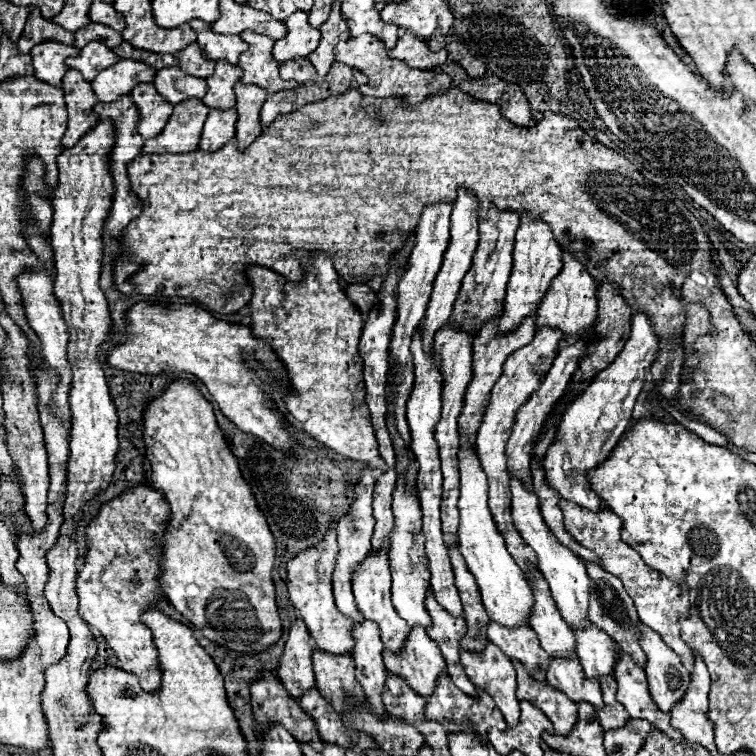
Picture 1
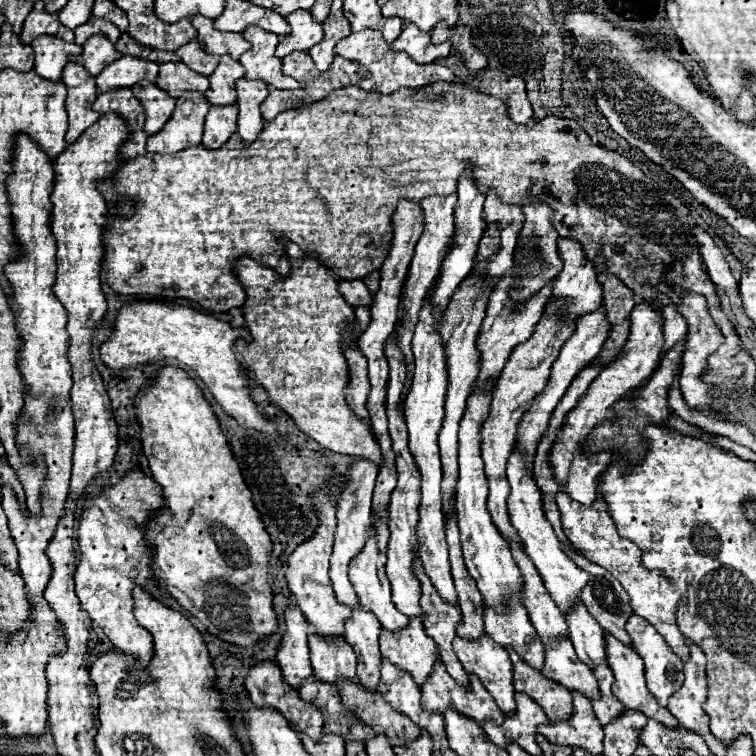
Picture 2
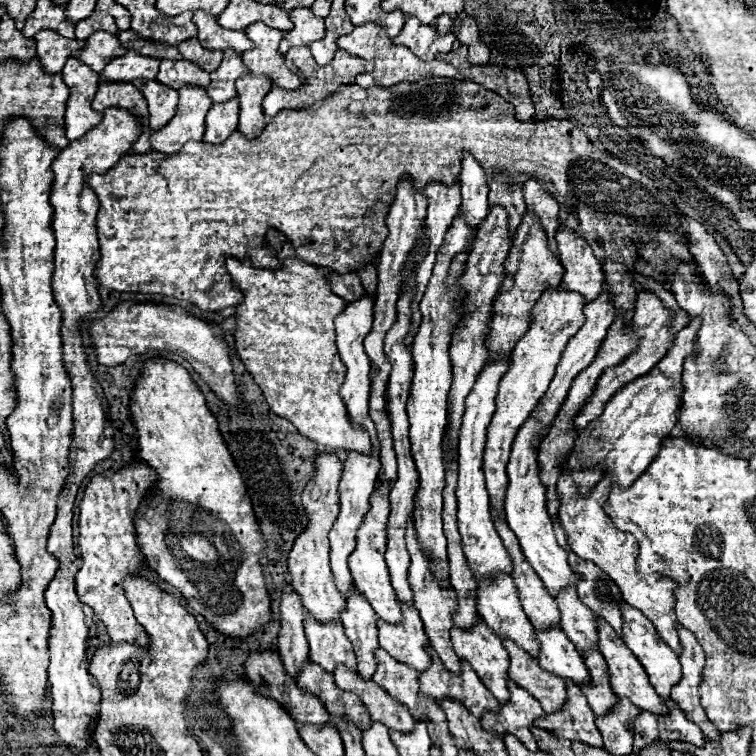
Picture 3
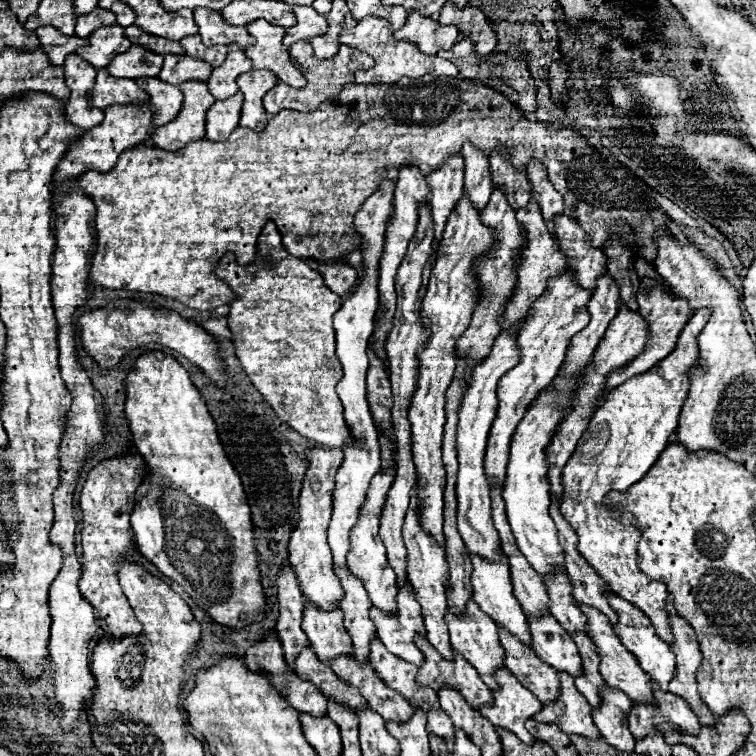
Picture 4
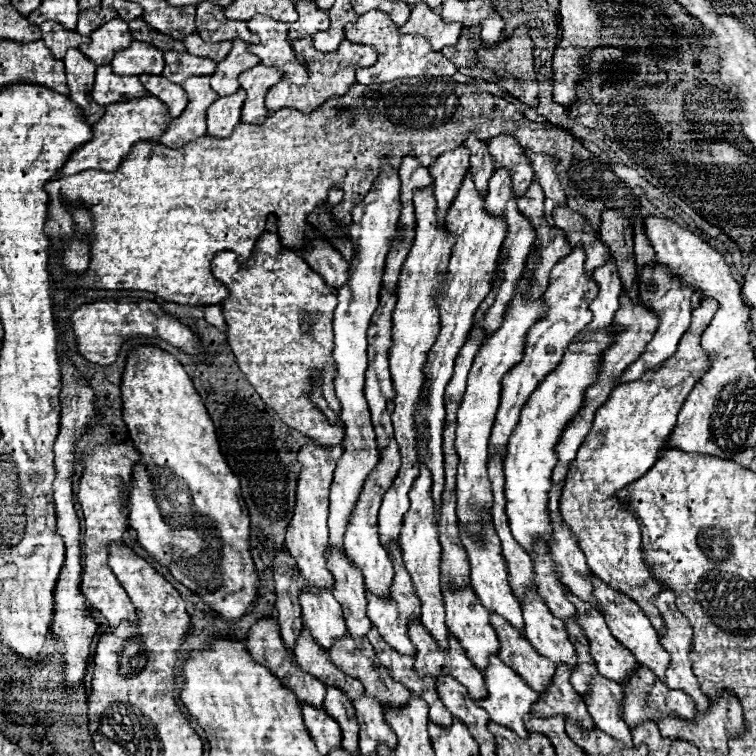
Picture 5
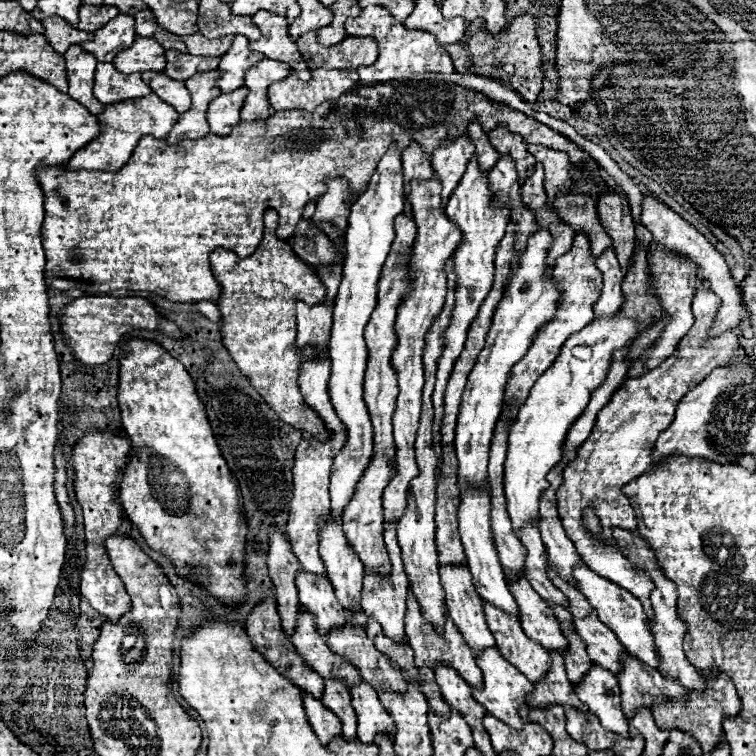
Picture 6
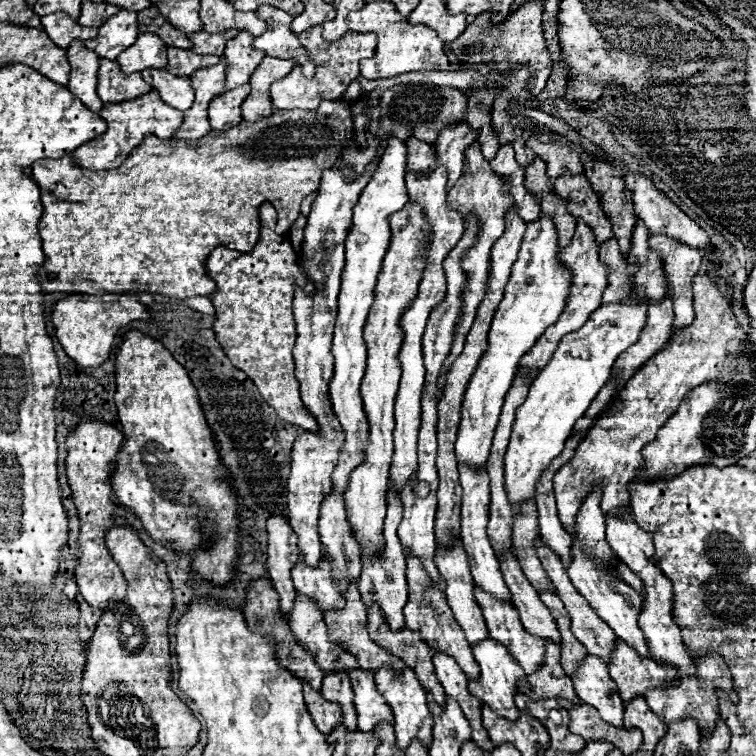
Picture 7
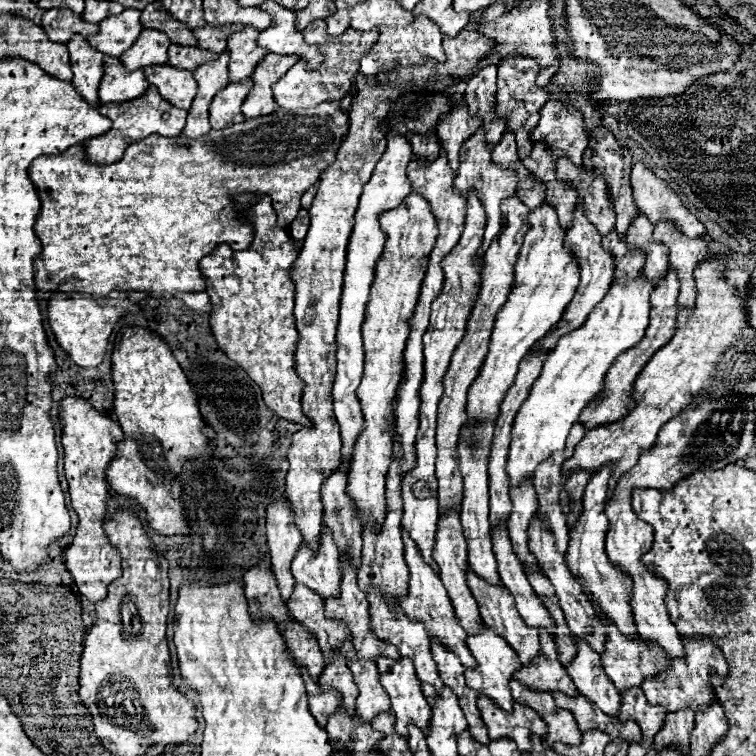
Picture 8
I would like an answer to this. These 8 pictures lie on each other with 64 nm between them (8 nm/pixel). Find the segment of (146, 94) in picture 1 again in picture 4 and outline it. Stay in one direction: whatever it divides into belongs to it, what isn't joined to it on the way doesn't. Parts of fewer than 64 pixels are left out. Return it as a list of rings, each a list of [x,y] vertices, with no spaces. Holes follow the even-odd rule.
[[[138,78],[136,82],[150,94],[150,104],[154,108],[154,126],[164,126],[176,118],[184,102],[184,94],[178,86],[162,82],[160,78]]]

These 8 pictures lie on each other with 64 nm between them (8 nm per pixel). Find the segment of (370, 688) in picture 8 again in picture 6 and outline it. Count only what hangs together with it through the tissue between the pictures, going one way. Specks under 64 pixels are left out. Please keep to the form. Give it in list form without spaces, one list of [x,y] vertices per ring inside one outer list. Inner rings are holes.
[[[360,680],[352,688],[352,706],[358,714],[358,736],[362,742],[372,742],[378,732],[388,732],[394,736],[392,716],[384,710],[378,694],[368,682]]]

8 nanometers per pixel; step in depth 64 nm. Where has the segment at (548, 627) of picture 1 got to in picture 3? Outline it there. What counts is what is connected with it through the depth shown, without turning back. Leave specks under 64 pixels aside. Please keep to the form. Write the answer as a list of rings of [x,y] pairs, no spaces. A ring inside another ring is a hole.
[[[492,510],[492,518],[494,518],[496,530],[512,558],[512,566],[514,566],[512,578],[518,588],[518,596],[520,596],[526,616],[540,630],[548,628],[548,626],[560,626],[560,612],[556,608],[556,600],[548,594],[546,586],[540,582],[540,578],[532,570],[532,566],[528,566],[528,560],[524,558],[524,554],[516,542],[516,536],[508,528],[506,520],[496,510]]]

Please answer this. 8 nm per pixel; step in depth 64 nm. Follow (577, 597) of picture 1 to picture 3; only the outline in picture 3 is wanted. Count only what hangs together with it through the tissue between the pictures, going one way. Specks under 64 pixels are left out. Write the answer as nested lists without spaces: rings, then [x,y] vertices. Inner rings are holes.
[[[530,416],[520,426],[520,430],[514,438],[512,454],[510,454],[508,468],[506,468],[508,490],[504,496],[504,512],[506,512],[508,526],[518,536],[524,556],[528,558],[528,562],[532,564],[536,574],[542,578],[548,592],[554,596],[564,586],[574,584],[578,578],[568,566],[568,552],[562,546],[558,546],[558,542],[556,542],[554,528],[552,528],[552,522],[550,522],[550,516],[546,510],[546,492],[544,492],[544,484],[540,482],[540,468],[538,468],[538,448],[540,448],[542,438],[546,436],[546,432],[548,432],[548,428],[542,428],[540,422],[534,420],[534,416]]]

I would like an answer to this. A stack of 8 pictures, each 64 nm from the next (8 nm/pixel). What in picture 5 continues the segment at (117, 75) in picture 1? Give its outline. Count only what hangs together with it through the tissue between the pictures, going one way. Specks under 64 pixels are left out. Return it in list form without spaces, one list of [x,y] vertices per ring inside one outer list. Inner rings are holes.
[[[132,42],[124,54],[116,54],[112,60],[114,74],[120,76],[140,76],[140,74],[160,74],[164,68],[164,52],[148,42]]]

